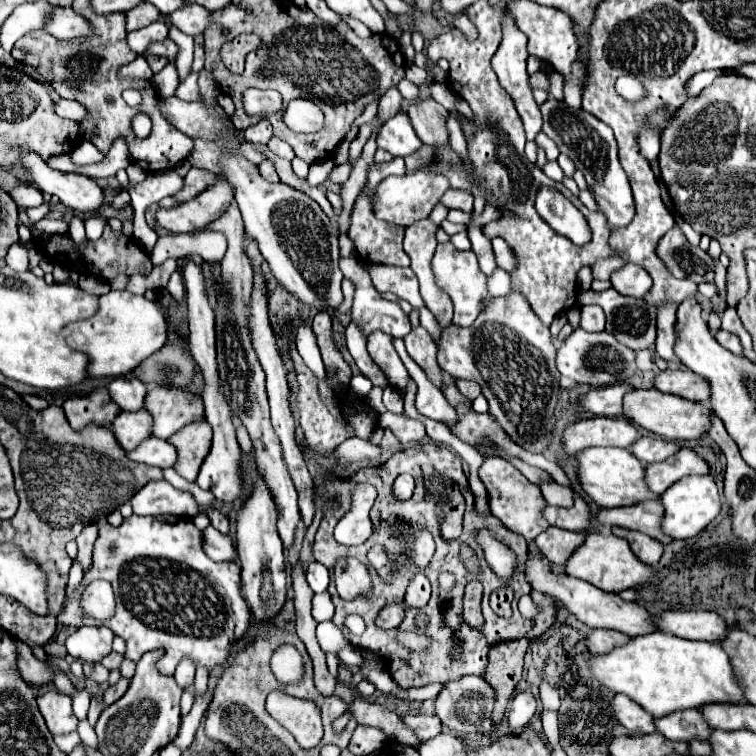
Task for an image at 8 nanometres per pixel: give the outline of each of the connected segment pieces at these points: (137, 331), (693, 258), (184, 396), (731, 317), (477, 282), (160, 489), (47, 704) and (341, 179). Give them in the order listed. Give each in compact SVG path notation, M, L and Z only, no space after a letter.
M109 291L107 295L99 297L99 307L93 317L69 323L63 329L63 341L71 345L75 351L81 351L89 357L87 365L87 375L89 377L117 377L117 375L127 375L131 373L145 357L153 355L159 351L165 341L167 341L167 323L157 305L143 295L133 295L129 291Z
M675 225L663 239L657 243L657 255L665 263L665 267L677 279L691 279L695 283L707 281L707 255L705 253L691 253L691 249L699 249L687 243L685 253L685 235Z
M153 387L145 395L145 409L153 417L151 435L159 439L171 437L183 425L203 419L203 401L191 399L187 391L175 387Z
M731 307L723 313L723 329L729 331L729 333L733 333L733 335L737 335L741 339L743 349L751 349L751 335L747 333L747 329L743 327L743 323L737 317L735 309L731 309Z
M439 243L433 255L433 273L437 277L439 287L447 291L455 305L453 325L457 327L471 327L475 319L479 317L479 311L483 309L483 303L491 299L491 293L487 291L487 277L479 271L477 259L473 251L457 251L451 243Z
M151 481L131 497L135 515L197 515L197 503L191 493L173 489L167 481Z
M47 691L37 697L39 711L51 733L69 733L75 731L79 719L73 715L71 697L59 691Z
M349 163L343 165L335 165L328 178L332 180L333 183L343 184L348 179L350 172L351 165Z

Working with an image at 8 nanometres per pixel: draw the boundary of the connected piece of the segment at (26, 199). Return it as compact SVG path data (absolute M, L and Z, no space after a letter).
M21 185L12 189L10 195L18 207L30 205L30 201L44 201L41 191L29 185Z

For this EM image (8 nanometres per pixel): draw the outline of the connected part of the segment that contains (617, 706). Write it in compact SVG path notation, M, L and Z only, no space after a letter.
M627 695L613 697L613 715L623 727L627 727L629 731L635 731L637 735L655 731L653 717L635 701L631 701Z

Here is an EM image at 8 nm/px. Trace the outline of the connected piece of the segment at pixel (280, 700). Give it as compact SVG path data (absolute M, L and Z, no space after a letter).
M273 691L267 697L267 711L297 739L301 747L311 749L319 745L323 737L323 725L321 711L315 703L285 695L283 691Z

